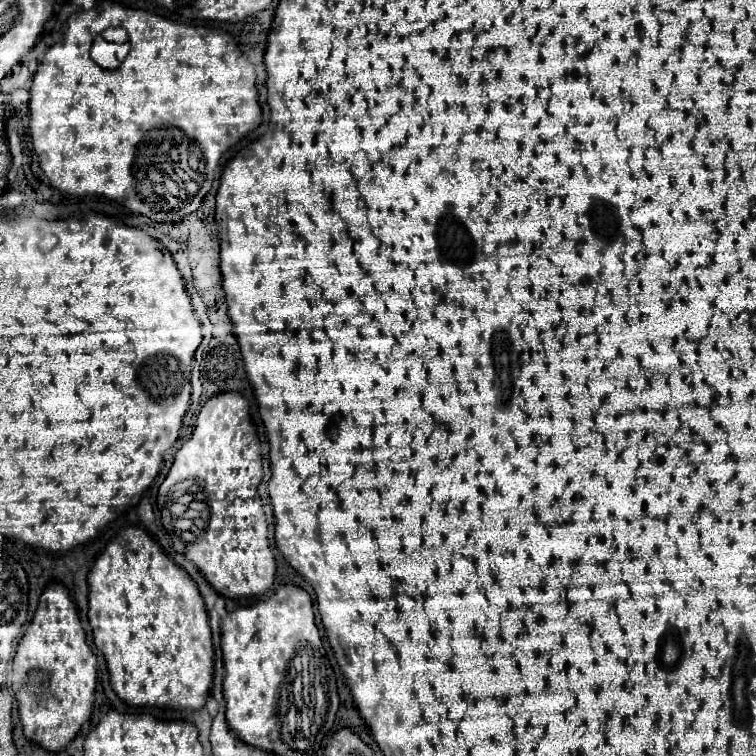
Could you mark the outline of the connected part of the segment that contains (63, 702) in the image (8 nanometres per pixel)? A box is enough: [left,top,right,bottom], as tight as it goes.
[13,584,97,752]

